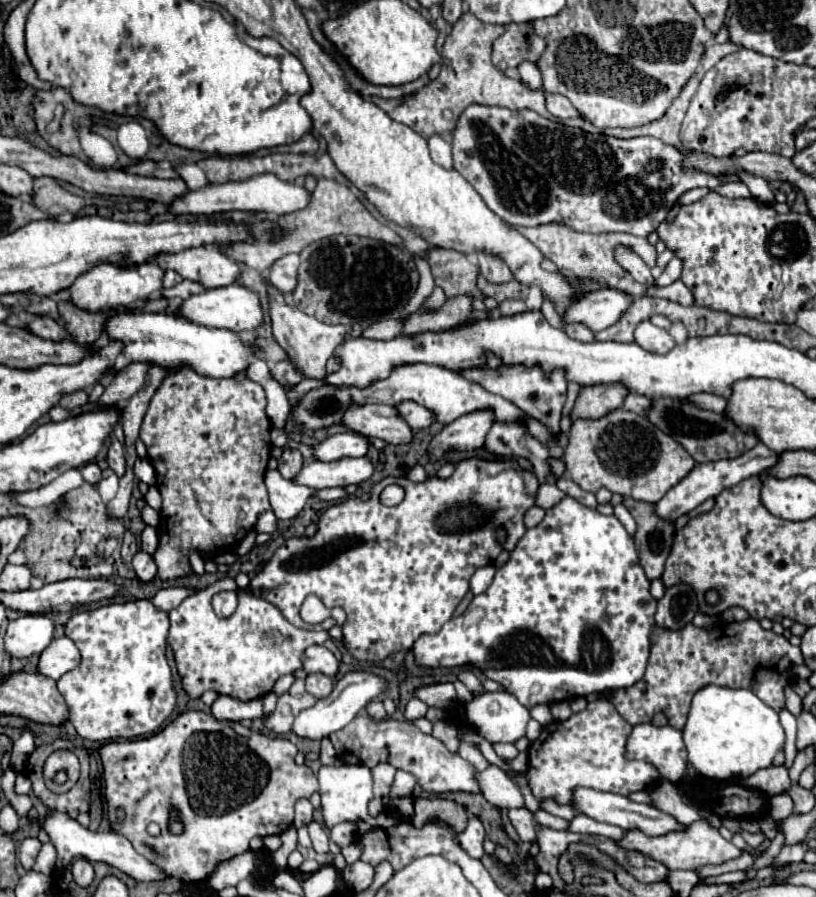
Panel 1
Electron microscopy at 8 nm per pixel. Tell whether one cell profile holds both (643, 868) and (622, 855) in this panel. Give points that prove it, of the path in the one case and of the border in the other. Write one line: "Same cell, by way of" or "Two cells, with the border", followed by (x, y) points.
Same cell, by way of (633, 870)

